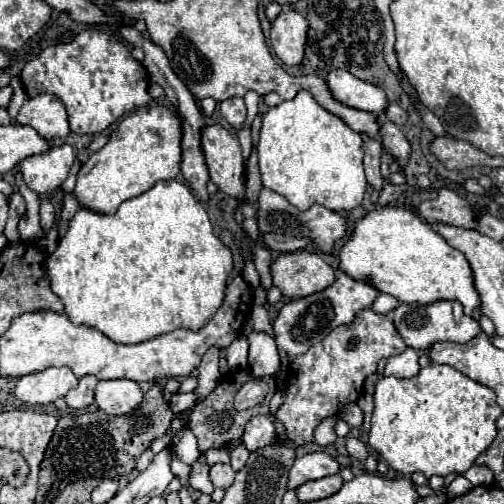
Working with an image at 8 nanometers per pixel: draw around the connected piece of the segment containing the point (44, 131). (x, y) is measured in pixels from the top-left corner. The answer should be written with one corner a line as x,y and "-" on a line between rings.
38,95
28,99
20,109
18,123
36,129
40,137
48,141
66,139
70,135
66,107
54,95

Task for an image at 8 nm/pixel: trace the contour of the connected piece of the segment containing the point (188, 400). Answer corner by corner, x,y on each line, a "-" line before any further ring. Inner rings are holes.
174,393
172,399
170,399
170,407
172,407
174,415
180,415
182,411
190,409
194,403
196,403
194,393
184,393
184,395
176,395
176,393

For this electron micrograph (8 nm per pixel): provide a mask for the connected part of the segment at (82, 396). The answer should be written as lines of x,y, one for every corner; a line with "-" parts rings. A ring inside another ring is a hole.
86,375
80,379
78,387
74,387
72,391
68,391
68,395
64,397
68,407
72,409
86,409
94,403
94,387
96,387
98,379
94,375

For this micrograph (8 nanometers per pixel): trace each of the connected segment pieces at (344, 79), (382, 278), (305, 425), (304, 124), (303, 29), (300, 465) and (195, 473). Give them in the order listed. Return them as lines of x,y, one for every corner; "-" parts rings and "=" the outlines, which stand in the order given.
346,69
330,71
326,75
326,85
328,85
332,97
342,105
362,109
362,111
368,111
374,115
376,113
380,115
386,109
386,103
388,103
386,93
380,87
354,77
=
384,205
356,219
350,237
338,251
338,261
342,273
356,281
368,281
380,293
394,295
400,303
428,305
438,299
458,299
466,315
480,317
480,297
466,257
452,245
446,245
440,233
404,207
=
364,309
350,325
336,327
326,339
314,343
304,355
298,355
290,367
286,401
276,413
276,417
286,425
288,439
294,445
312,443
314,429
322,419
338,415
348,403
360,397
364,379
376,373
378,361
398,355
404,349
406,343
402,341
394,323
386,315
=
298,91
298,95
290,101
282,101
280,105
272,107
264,119
260,129
260,143
256,147
260,159
260,175
262,185
280,193
290,201
290,205
298,209
308,209
310,205
318,203
332,211
350,211
358,207
366,193
366,177
362,167
364,157
364,143
360,133
354,133
340,117
334,117
330,111
322,109
314,97
306,91
=
282,11
272,23
270,43
284,65
300,65
304,59
308,21
298,11
=
316,451
316,453
308,453
300,459
294,461
292,469
290,469
290,479
288,479
288,489
296,489
306,481
314,481
314,479
322,479
328,475
336,475
340,471
340,465
336,461
336,457
324,453
324,451
=
194,463
192,465
192,475
190,475
188,483
194,489
198,489
200,493
206,493
206,495
210,495
214,491
214,487
212,487
212,483
208,479
208,465
206,463

